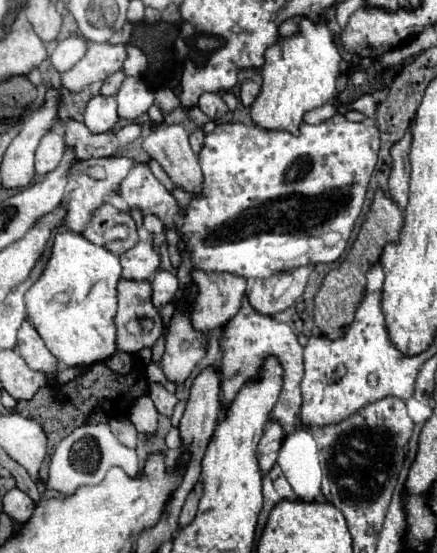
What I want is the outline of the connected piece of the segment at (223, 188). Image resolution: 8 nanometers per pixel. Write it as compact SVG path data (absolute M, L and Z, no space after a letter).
M334 114L330 120L324 120L320 124L300 124L298 128L298 134L292 134L292 132L284 132L284 130L264 130L264 128L258 128L258 126L246 126L246 124L240 124L240 122L232 122L232 124L218 124L214 128L214 132L206 134L204 138L204 144L202 144L202 150L198 154L198 162L202 166L202 174L204 174L204 182L202 182L202 194L200 198L196 194L192 194L192 200L190 204L186 206L184 212L180 212L178 208L178 202L176 198L164 188L164 184L160 184L150 166L148 164L140 164L136 162L128 176L122 180L122 186L118 188L118 194L120 198L128 204L128 210L126 212L132 212L134 208L140 208L140 212L146 216L146 214L154 214L162 220L164 228L174 228L184 244L186 244L186 254L190 256L192 264L196 270L204 270L204 272L230 272L230 274L236 274L236 276L244 276L244 278L268 278L276 272L286 272L286 270L294 270L298 266L308 266L308 264L318 264L318 262L334 262L340 258L340 254L346 250L348 241L352 232L352 226L358 218L358 214L362 212L362 204L364 204L364 196L366 196L366 188L368 188L368 182L370 182L370 174L376 166L376 160L378 160L378 148L380 148L380 134L378 134L378 128L372 124L362 124L362 122L348 122L342 114Z

